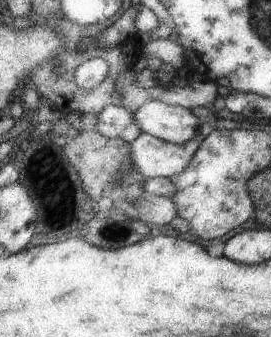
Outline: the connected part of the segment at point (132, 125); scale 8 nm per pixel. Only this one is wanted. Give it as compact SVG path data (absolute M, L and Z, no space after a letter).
M108 105L98 116L93 128L102 132L104 136L126 140L133 143L143 132L134 120L134 114L126 107Z

